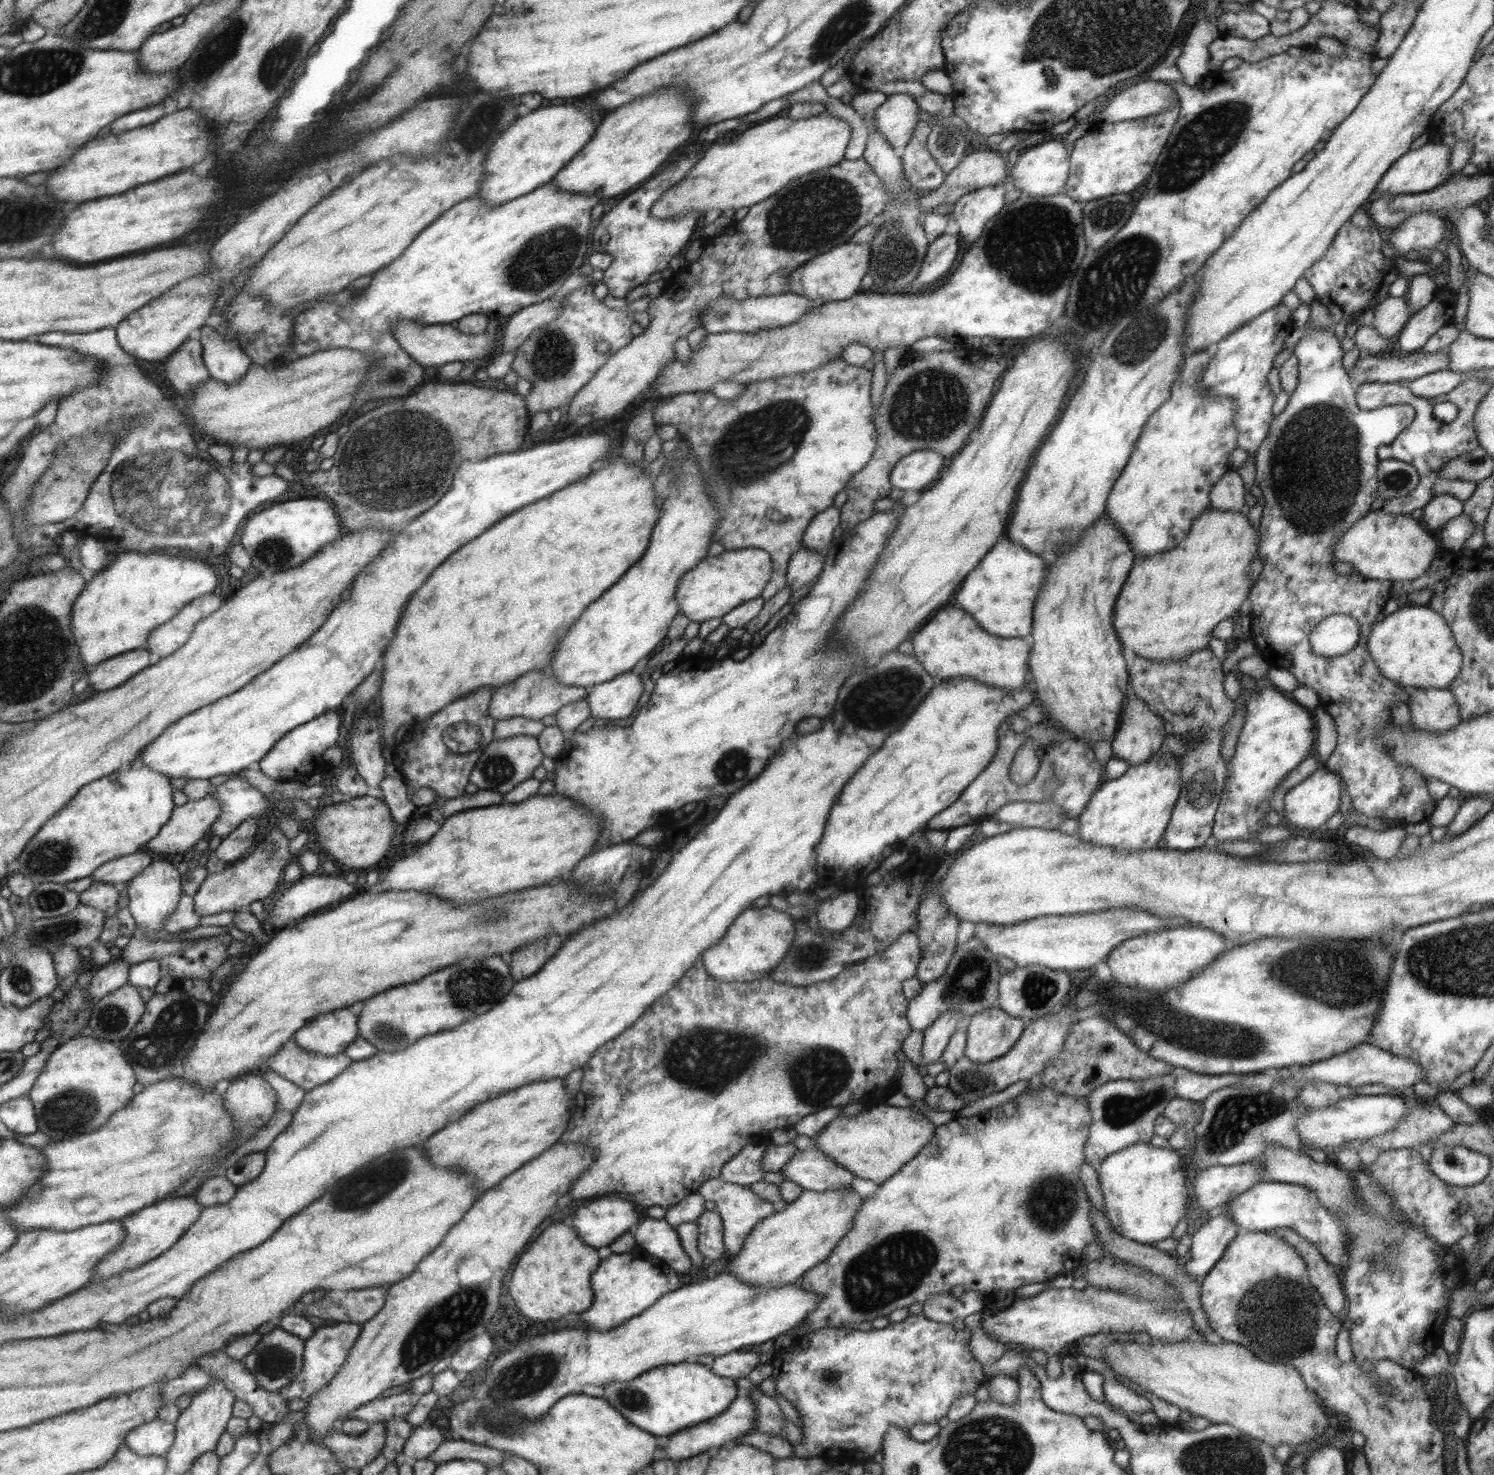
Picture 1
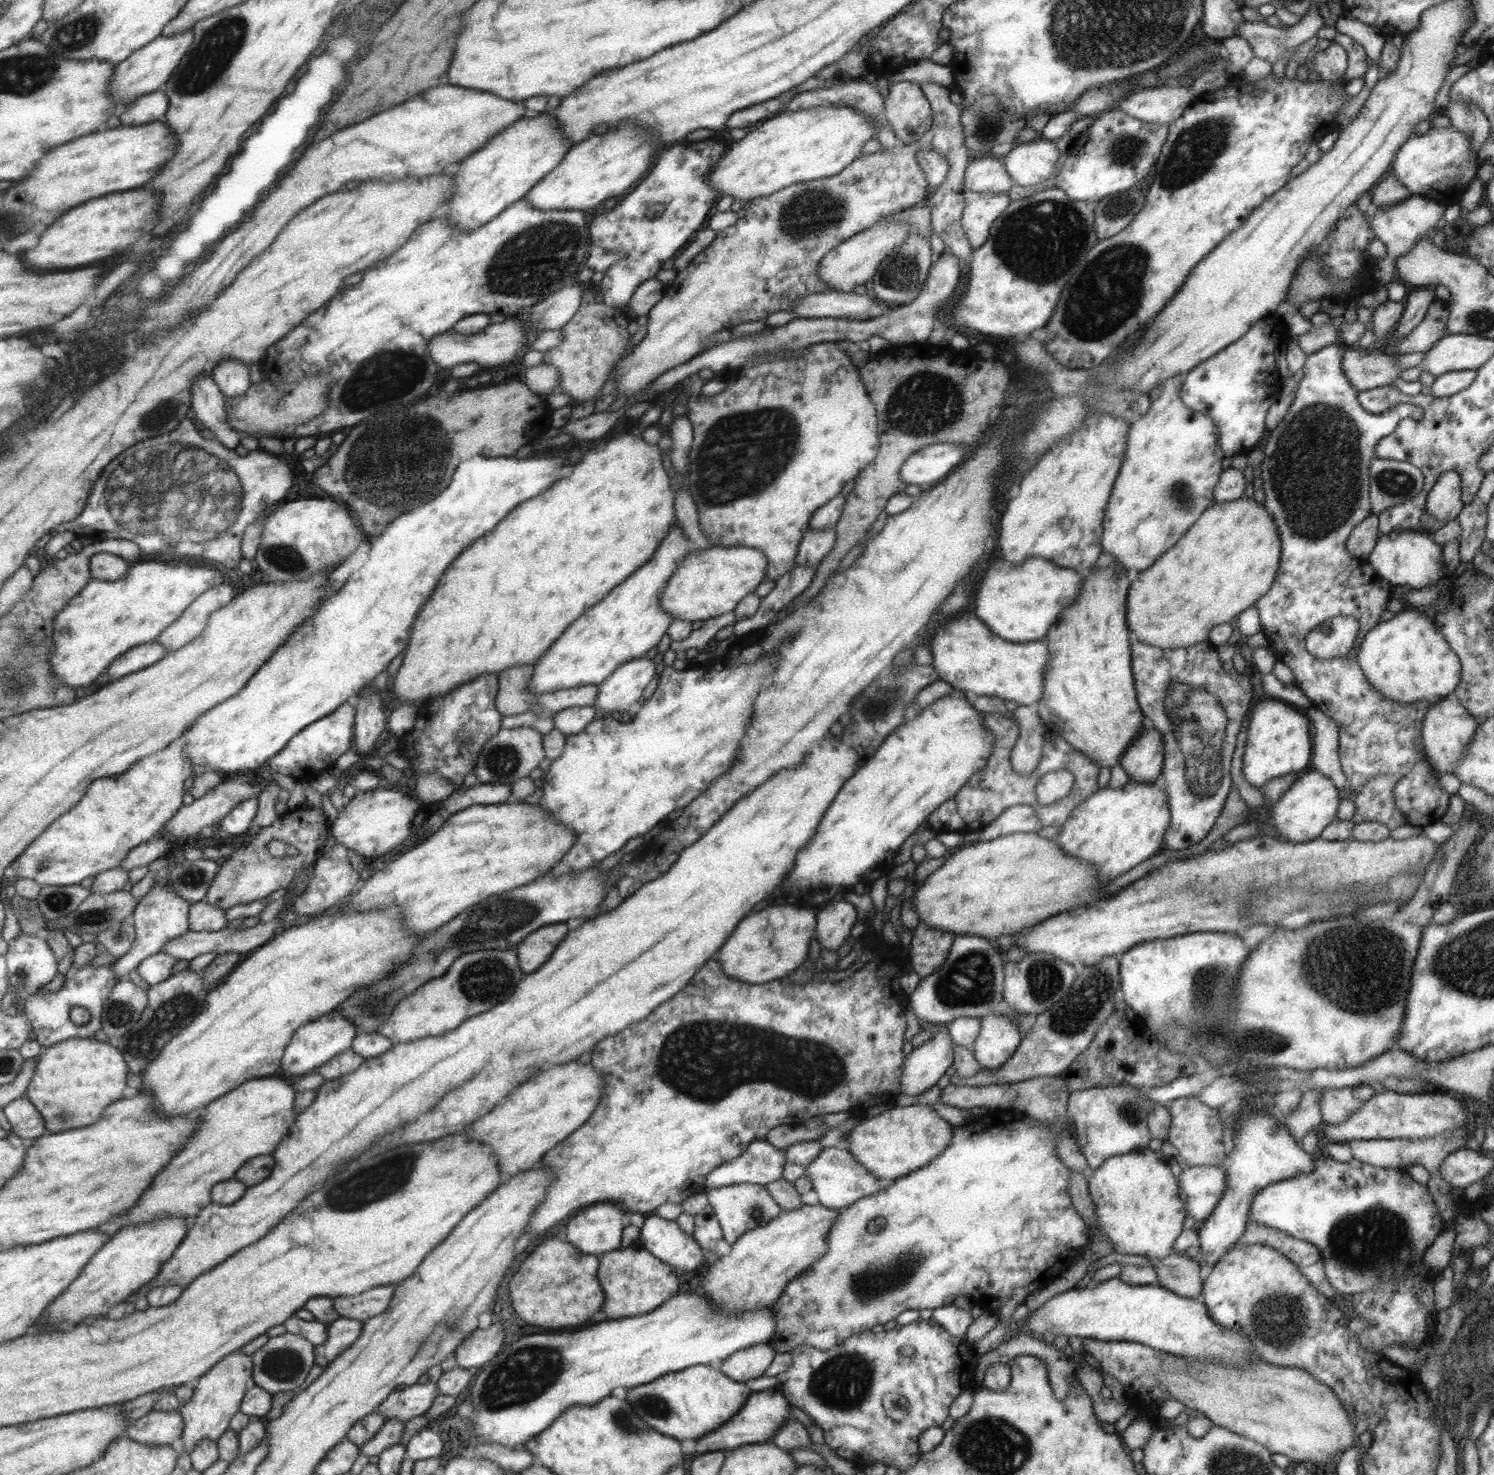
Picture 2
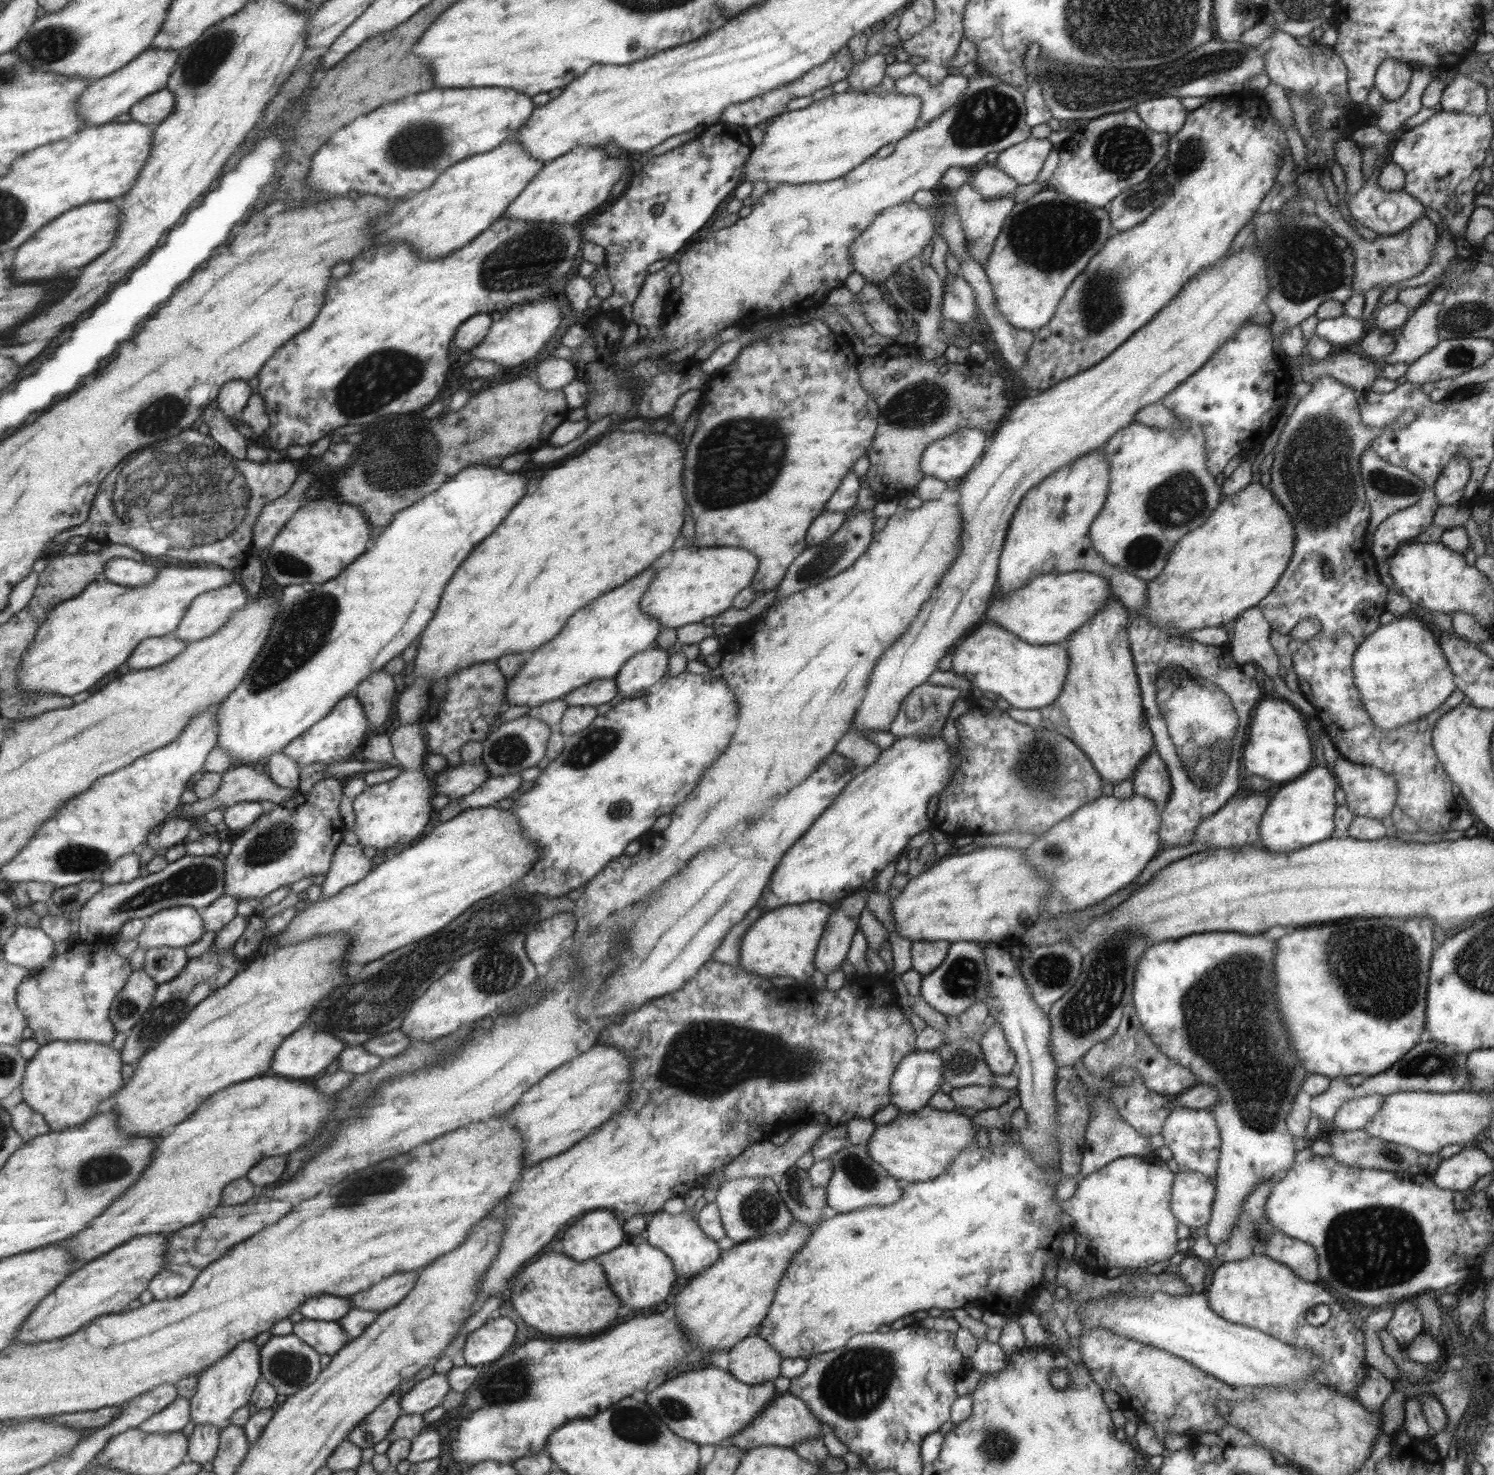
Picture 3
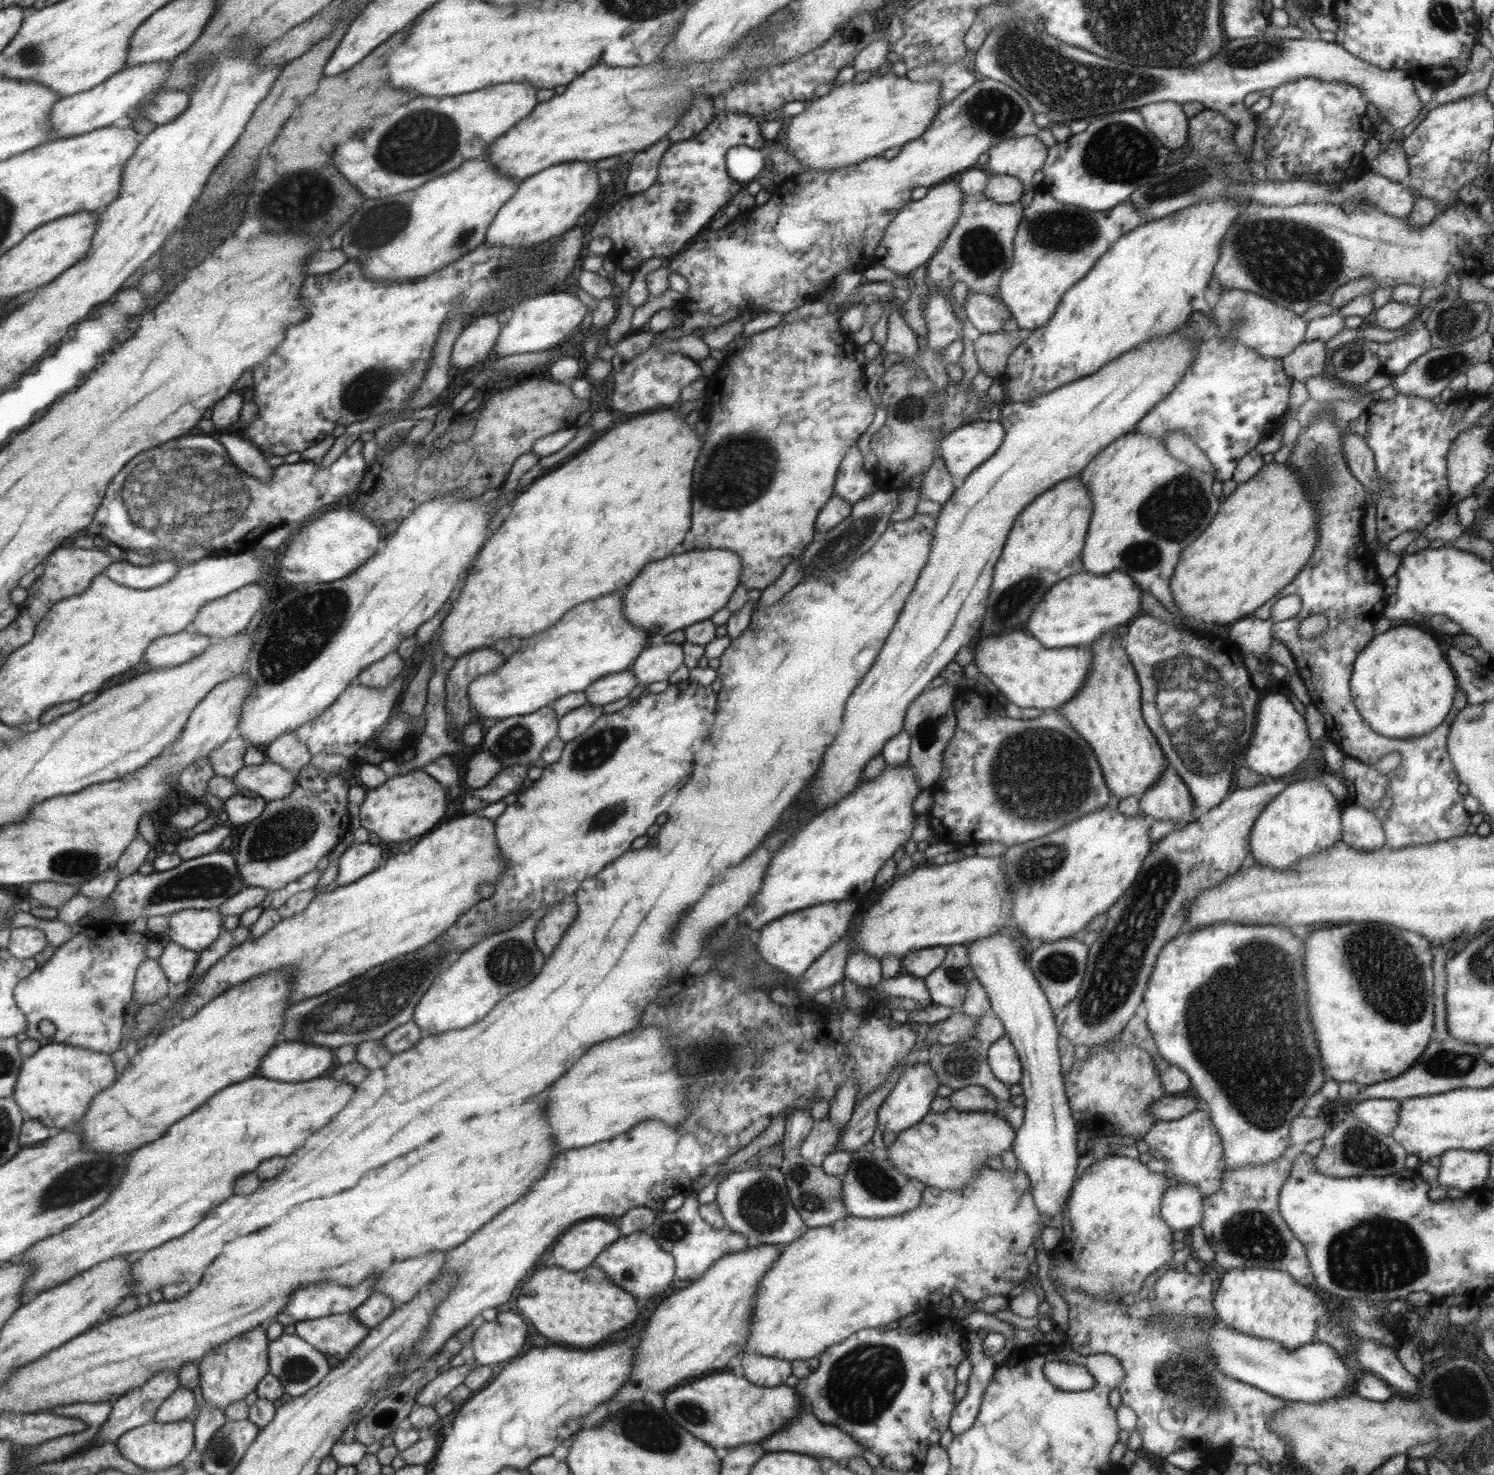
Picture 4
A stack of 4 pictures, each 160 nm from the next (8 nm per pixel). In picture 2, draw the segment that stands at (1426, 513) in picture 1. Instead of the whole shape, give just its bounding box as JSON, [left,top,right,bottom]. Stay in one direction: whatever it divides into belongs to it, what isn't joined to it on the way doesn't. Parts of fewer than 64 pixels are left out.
[1425,470,1464,521]

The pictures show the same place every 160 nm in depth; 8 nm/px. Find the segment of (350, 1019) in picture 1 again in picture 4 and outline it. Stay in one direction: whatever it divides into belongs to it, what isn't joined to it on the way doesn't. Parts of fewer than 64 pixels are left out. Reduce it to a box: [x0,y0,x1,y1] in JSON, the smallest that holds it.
[258,1041,333,1082]

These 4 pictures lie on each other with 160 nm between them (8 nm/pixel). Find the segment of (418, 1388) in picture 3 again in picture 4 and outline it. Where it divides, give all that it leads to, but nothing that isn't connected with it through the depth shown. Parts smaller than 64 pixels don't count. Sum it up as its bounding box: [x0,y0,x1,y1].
[415,1362,479,1406]

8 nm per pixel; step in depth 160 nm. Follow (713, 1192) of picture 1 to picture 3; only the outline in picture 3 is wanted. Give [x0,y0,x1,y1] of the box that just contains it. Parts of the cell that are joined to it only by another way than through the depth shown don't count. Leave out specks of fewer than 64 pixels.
[714,1176,793,1243]

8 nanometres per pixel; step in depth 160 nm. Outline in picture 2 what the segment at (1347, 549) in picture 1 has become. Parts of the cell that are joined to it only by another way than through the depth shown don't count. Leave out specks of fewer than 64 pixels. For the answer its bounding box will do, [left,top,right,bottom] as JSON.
[1364,529,1451,589]

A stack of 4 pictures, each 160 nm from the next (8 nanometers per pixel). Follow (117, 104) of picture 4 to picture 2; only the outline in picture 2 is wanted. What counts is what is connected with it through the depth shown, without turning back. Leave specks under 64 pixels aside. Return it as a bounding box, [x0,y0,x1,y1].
[110,30,193,106]

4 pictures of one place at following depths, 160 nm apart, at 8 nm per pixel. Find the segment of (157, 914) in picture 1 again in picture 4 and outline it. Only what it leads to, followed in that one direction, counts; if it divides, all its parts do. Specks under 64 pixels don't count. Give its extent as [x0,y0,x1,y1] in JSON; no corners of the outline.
[165,909,223,953]

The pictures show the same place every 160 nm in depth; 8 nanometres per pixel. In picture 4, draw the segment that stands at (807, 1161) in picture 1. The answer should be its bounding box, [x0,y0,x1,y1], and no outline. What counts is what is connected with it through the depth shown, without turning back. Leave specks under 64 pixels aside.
[841,1150,920,1218]

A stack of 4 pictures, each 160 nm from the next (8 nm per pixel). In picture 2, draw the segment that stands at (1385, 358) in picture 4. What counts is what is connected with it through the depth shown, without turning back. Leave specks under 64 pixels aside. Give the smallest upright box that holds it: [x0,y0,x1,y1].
[1398,298,1447,355]

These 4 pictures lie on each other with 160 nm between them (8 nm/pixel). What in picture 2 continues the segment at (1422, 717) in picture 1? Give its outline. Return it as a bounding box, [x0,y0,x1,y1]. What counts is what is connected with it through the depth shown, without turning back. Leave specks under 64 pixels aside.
[1420,696,1478,773]

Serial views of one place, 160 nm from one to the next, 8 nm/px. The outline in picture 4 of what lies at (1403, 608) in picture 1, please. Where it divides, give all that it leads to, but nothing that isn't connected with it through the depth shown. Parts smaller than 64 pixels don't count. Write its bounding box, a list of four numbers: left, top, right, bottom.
[1349,626,1458,739]

